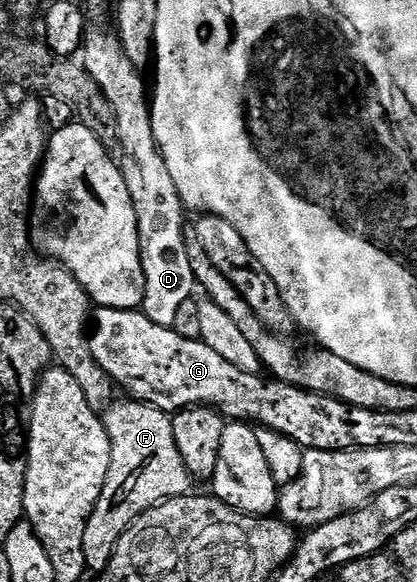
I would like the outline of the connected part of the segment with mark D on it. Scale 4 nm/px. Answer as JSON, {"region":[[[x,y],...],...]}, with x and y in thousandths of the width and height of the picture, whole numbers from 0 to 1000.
{"region":[[[218,40],[209,46],[192,96],[209,127],[230,134],[230,148],[249,155],[249,168],[259,168],[269,182],[269,196],[278,196],[281,259],[293,261],[288,287],[297,320],[307,320],[307,333],[317,340],[326,388],[333,390],[336,450],[345,464],[345,512],[336,533],[365,546],[365,553],[412,560],[429,527],[468,507],[470,490],[446,421],[451,364],[422,326],[422,313],[412,313],[403,278],[393,278],[393,265],[379,254],[374,230],[365,223],[355,144],[350,151],[336,117],[309,103],[281,53],[264,50],[261,55],[245,41]]]}

